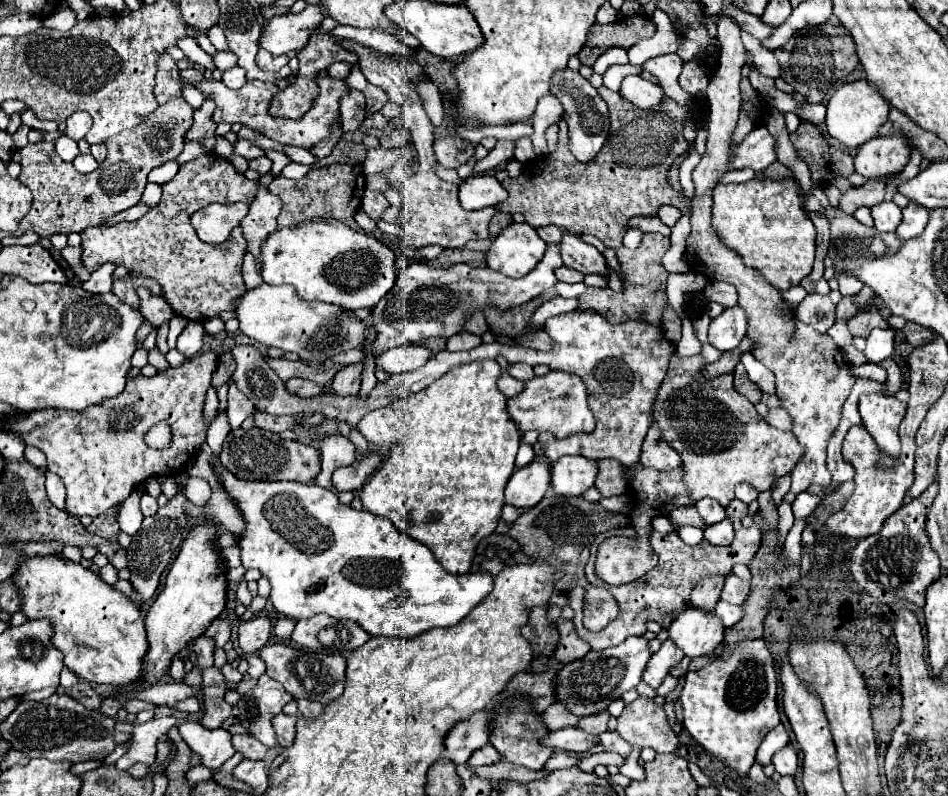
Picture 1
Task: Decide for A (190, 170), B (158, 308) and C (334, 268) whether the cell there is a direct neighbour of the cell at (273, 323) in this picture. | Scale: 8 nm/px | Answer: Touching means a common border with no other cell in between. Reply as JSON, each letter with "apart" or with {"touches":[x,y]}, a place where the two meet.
{"A":{"touches":[238,298]},"B":"apart","C":{"touches":[309,299]}}

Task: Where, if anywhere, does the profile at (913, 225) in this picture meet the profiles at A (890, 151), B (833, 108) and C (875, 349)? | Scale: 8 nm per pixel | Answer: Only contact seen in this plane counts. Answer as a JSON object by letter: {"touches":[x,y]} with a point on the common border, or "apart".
{"A":"apart","B":"apart","C":"apart"}

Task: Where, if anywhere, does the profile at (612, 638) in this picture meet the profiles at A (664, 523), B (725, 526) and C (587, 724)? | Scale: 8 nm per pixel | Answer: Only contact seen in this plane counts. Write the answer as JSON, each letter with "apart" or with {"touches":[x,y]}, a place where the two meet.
{"A":{"touches":[664,533]},"B":{"touches":[720,545]},"C":"apart"}

